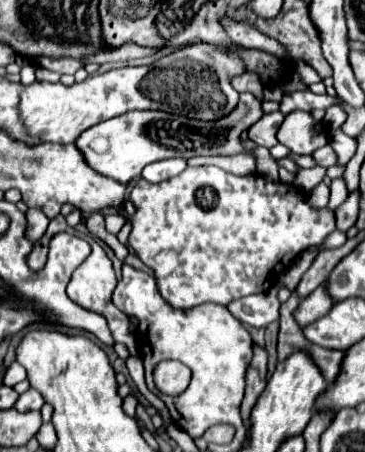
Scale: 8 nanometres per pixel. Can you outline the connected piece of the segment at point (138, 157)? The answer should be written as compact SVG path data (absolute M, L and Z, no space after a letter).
M240 93L240 101L230 111L230 115L216 119L216 121L198 121L198 119L184 119L184 115L164 113L164 111L130 111L126 115L102 121L90 129L86 129L80 139L76 141L76 147L84 153L88 165L120 183L128 183L136 177L140 177L142 169L148 163L180 157L190 159L196 155L238 155L238 153L250 153L256 157L256 173L266 175L266 179L278 181L278 165L272 159L270 151L264 147L256 147L254 151L246 151L240 145L240 135L250 129L260 117L262 101L256 99L250 93Z

